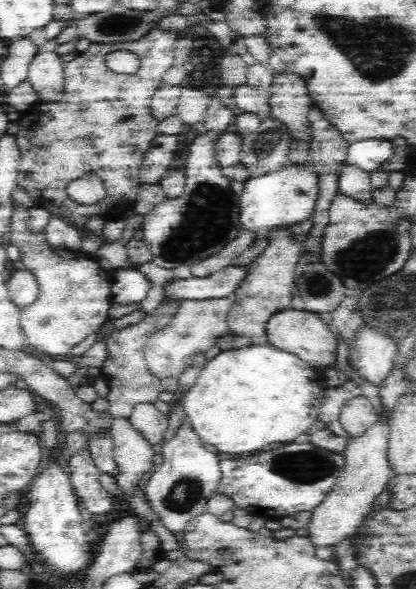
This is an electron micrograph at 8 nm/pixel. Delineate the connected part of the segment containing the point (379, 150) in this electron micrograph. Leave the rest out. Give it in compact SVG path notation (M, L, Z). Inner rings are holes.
M361 140L349 146L349 154L345 156L345 166L353 164L361 170L373 172L379 170L383 162L387 162L393 156L393 140Z

